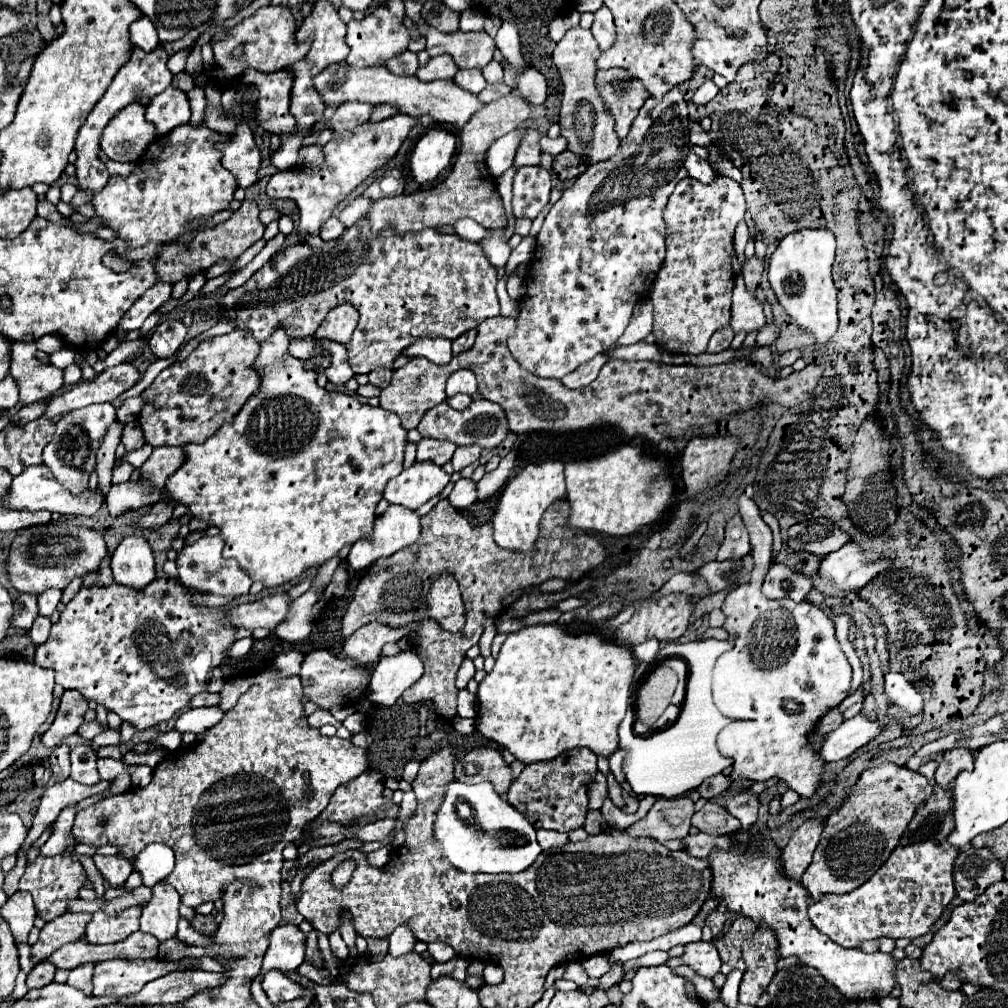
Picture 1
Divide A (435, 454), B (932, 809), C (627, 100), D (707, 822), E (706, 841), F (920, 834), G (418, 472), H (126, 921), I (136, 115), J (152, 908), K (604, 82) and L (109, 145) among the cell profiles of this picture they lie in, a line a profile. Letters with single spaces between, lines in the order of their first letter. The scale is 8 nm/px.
A
B F
C K
D
E
G
H
I L
J

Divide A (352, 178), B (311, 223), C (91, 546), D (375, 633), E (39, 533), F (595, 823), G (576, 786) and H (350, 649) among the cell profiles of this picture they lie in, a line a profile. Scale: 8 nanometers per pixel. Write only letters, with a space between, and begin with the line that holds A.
A B
C E
D H
F
G

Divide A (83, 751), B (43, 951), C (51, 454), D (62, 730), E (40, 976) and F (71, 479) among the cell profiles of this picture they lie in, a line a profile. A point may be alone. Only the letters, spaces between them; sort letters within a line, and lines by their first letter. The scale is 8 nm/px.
A
B
C F
D
E

